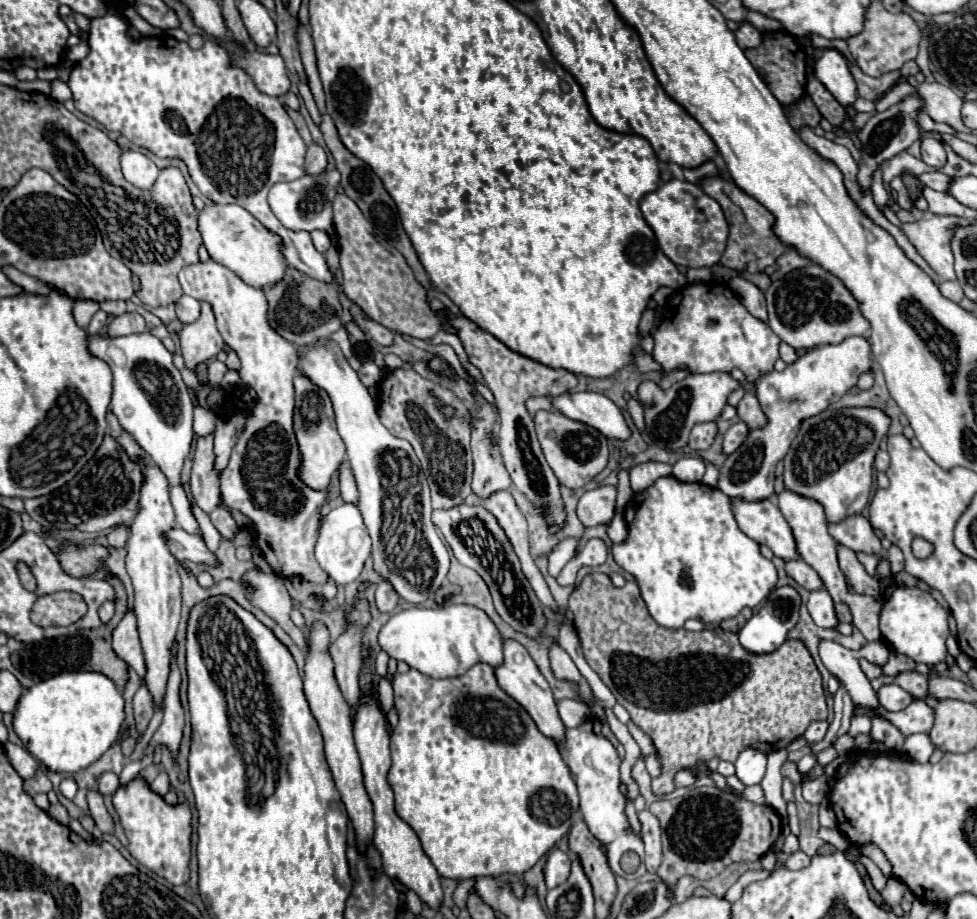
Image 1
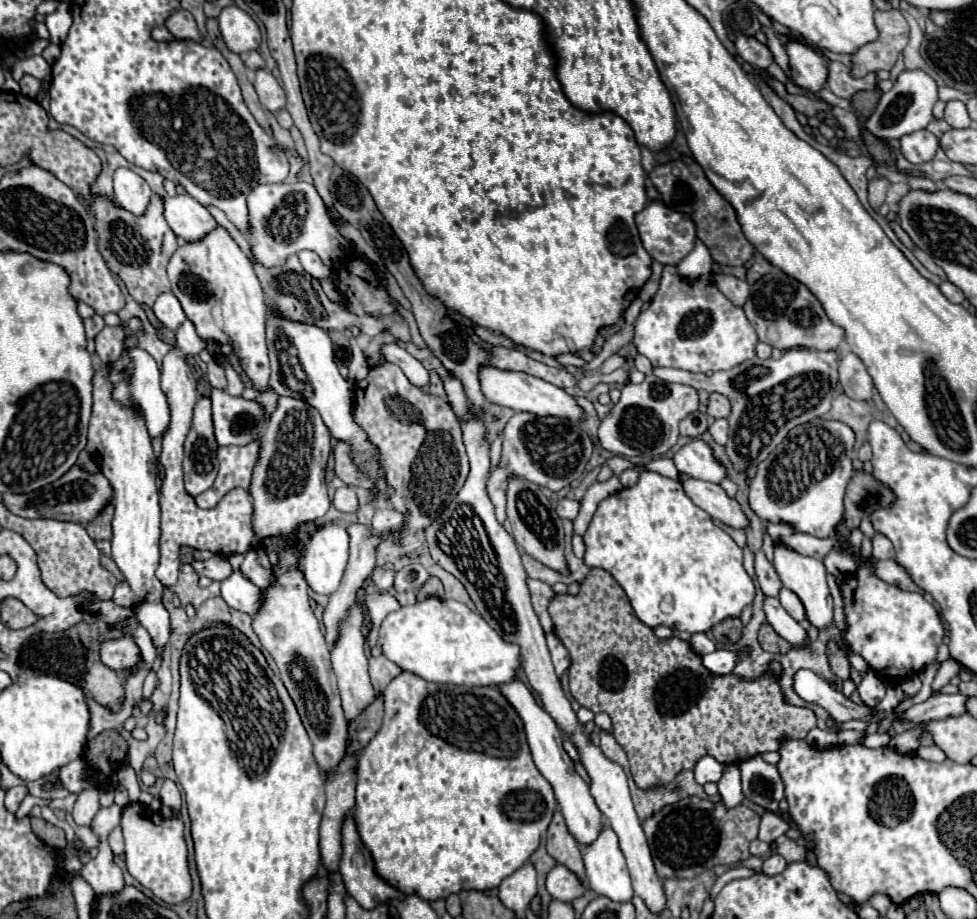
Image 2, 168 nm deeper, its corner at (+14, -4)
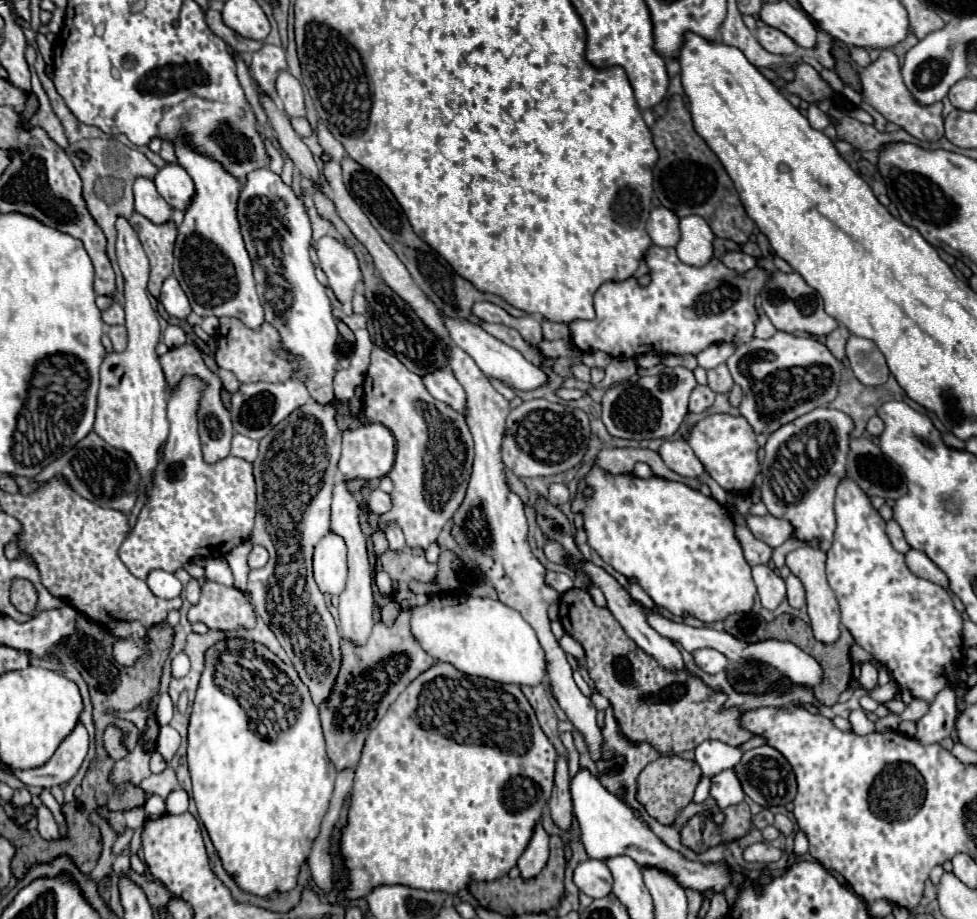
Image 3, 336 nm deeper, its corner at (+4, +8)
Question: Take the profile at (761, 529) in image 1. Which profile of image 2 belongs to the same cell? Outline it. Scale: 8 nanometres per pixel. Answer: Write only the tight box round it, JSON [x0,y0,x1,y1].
[679,472,747,530]

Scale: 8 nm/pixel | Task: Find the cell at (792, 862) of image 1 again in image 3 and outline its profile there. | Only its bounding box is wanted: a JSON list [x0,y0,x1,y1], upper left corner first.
[743,842,783,862]

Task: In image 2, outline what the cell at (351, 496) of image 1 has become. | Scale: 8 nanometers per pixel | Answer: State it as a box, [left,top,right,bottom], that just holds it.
[333,486,359,512]

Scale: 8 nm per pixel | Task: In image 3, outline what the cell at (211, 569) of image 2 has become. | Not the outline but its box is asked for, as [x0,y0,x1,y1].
[247,546,269,568]

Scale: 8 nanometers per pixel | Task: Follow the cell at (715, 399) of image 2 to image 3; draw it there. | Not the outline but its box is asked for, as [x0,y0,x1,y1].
[707,364,735,394]

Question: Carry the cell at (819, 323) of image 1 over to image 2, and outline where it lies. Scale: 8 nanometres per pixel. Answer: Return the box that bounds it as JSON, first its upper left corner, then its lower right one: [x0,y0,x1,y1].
[743,268,845,350]

